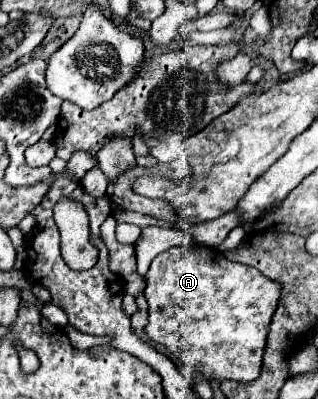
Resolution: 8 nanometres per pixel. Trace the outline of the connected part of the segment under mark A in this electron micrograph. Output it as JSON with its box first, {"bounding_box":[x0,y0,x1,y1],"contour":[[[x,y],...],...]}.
{"bounding_box":[145,245,281,383],"contour":[[[195,245],[193,249],[189,249],[189,251],[193,251],[193,253],[187,253],[187,255],[181,255],[181,259],[177,261],[177,251],[183,251],[183,247],[173,247],[173,249],[169,249],[169,251],[165,251],[165,253],[161,253],[159,257],[155,257],[153,259],[153,263],[151,263],[151,267],[149,267],[149,273],[147,273],[147,287],[145,287],[145,299],[147,299],[147,303],[149,303],[149,325],[145,327],[145,331],[147,331],[147,335],[155,341],[155,343],[161,343],[161,345],[165,345],[169,351],[173,351],[185,365],[187,365],[187,369],[197,369],[199,373],[203,373],[205,375],[205,379],[221,379],[221,381],[225,381],[225,379],[235,379],[235,381],[243,381],[243,383],[247,383],[247,381],[253,381],[253,379],[257,379],[259,377],[259,373],[261,373],[261,361],[263,361],[263,351],[265,351],[265,341],[267,341],[267,333],[269,333],[269,323],[271,323],[271,317],[273,317],[273,313],[275,313],[275,309],[277,309],[277,301],[279,301],[279,293],[281,293],[281,285],[279,283],[275,283],[275,281],[271,281],[271,279],[265,279],[257,269],[253,269],[253,267],[247,267],[247,265],[239,265],[239,263],[231,263],[231,261],[227,261],[225,259],[225,255],[221,255],[217,249],[213,249],[213,247],[203,247],[203,245]]]}

